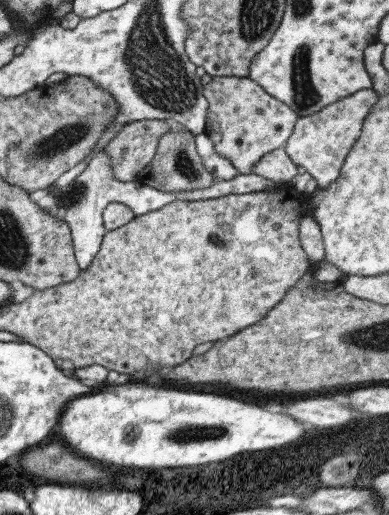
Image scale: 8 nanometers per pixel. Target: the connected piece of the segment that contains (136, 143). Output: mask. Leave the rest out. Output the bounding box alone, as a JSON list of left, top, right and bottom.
[103,120,169,182]

